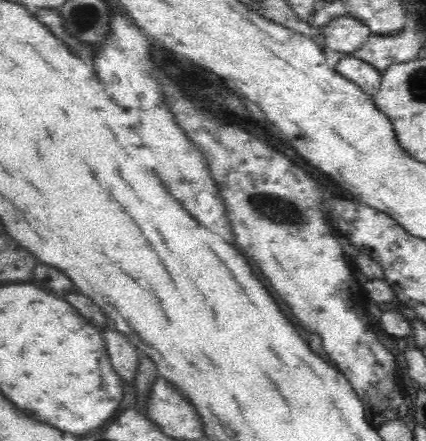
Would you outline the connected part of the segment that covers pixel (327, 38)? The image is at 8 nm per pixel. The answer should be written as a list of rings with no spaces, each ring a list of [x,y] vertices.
[[[340,16],[323,26],[322,34],[326,47],[352,55],[367,43],[373,33],[364,22],[354,17]]]

